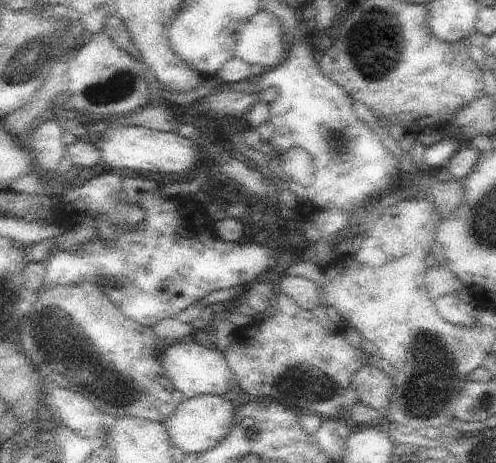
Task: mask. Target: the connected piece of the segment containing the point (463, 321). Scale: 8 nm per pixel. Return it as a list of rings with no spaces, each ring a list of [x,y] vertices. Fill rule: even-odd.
[[[449,294],[444,297],[438,297],[433,302],[434,307],[445,321],[453,325],[460,325],[461,327],[474,327],[479,324],[476,319],[478,308],[474,303],[467,303],[460,300],[457,295]]]

